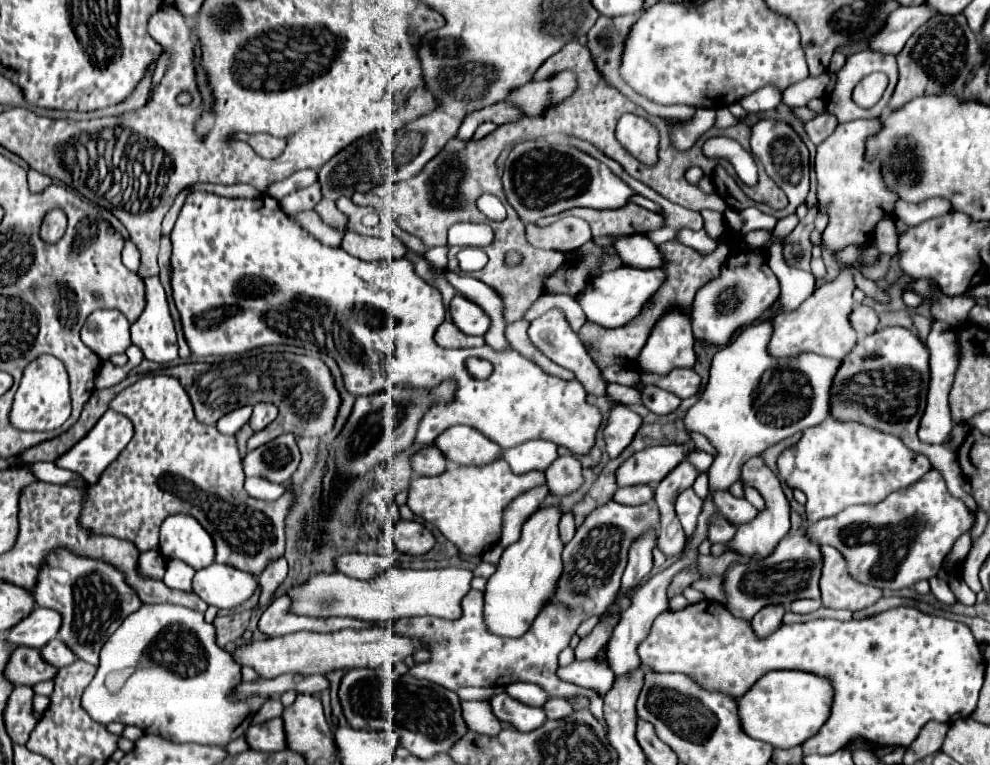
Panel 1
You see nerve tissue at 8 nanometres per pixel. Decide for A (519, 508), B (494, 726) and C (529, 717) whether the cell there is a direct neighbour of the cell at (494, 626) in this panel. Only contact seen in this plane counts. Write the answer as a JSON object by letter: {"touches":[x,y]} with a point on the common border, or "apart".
{"A":{"touches":[521,528]},"B":"apart","C":"apart"}

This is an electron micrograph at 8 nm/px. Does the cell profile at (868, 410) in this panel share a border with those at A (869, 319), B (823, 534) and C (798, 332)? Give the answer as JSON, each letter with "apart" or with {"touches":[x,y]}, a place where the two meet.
{"A":{"touches":[870,333]},"B":{"touches":[950,492]},"C":{"touches":[849,350]}}

